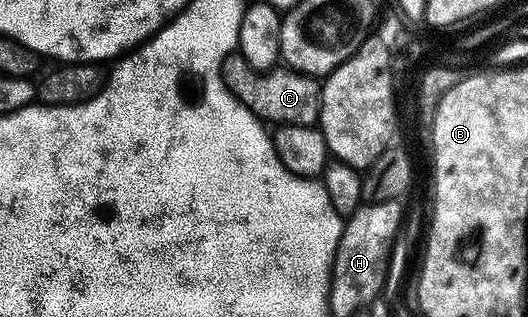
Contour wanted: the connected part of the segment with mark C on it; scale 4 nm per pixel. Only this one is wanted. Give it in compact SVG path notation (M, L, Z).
M230 53L222 61L222 78L228 91L248 111L252 111L263 122L280 125L318 125L322 106L322 87L307 73L297 73L289 67L275 67L259 71L242 58L241 53Z

